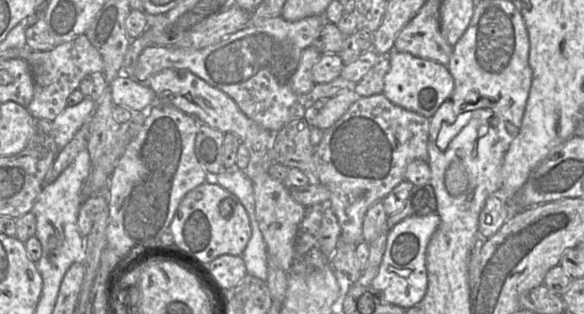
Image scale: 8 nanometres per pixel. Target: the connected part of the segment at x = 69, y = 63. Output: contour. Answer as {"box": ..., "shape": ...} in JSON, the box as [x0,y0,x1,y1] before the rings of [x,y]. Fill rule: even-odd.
{"box":[26,34,104,121],"shape":[[[86,34],[57,44],[49,51],[31,51],[27,56],[27,63],[32,73],[34,92],[32,100],[26,108],[32,117],[48,121],[53,121],[67,107],[69,95],[78,89],[82,79],[87,75],[104,70],[102,56]]]}

